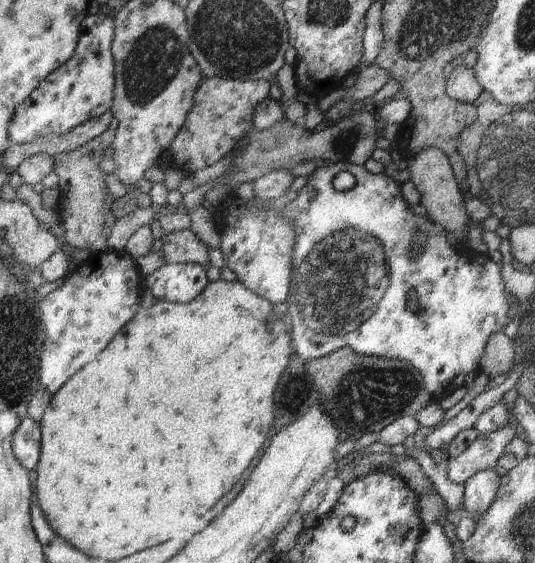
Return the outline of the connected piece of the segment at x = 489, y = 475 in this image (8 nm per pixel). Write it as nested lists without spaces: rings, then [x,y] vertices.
[[[486,469],[471,476],[463,485],[464,514],[477,518],[491,507],[499,487],[499,474],[495,470]]]

